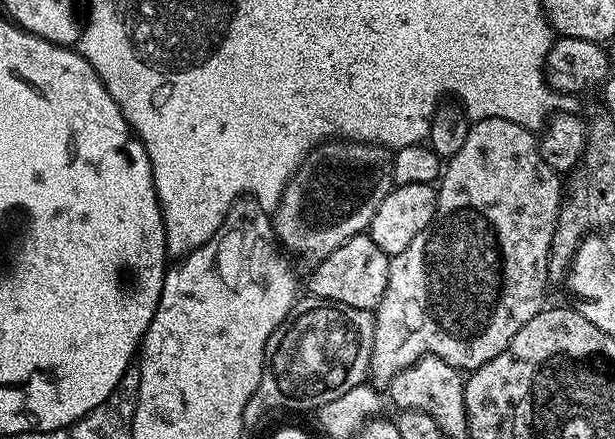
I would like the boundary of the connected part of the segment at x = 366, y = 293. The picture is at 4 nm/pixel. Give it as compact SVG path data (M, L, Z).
M369 234L354 235L319 262L322 264L310 279L309 294L319 301L352 305L352 309L373 312L388 285L390 261L391 256L383 253Z

